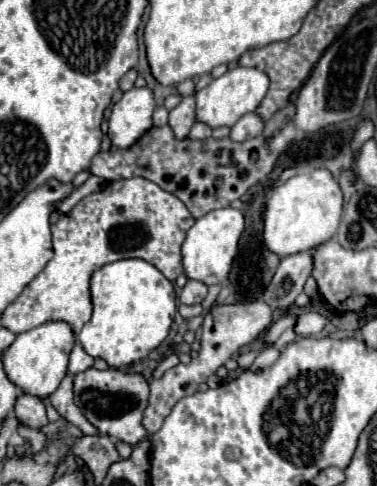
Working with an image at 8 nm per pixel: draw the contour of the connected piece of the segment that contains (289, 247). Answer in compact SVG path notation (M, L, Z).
M328 169L298 173L268 195L264 211L264 245L278 257L286 257L326 243L338 229L342 203L342 191Z

